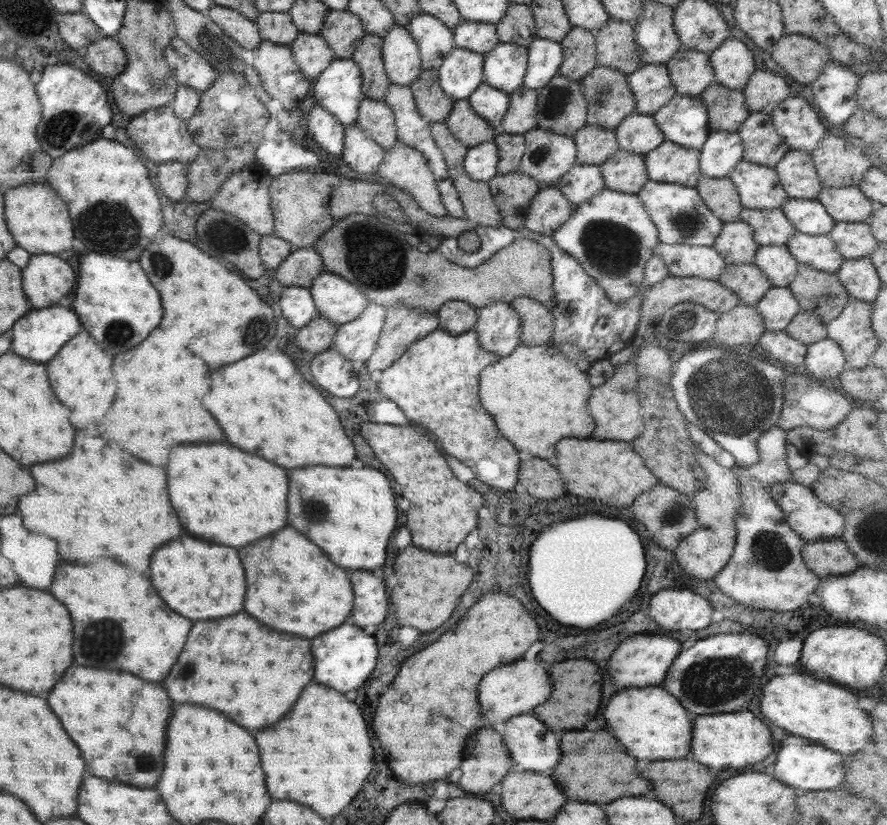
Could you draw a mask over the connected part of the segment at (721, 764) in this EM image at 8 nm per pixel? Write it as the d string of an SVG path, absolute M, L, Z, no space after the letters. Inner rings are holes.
M729 712L711 714L711 716L693 716L693 732L691 732L691 754L693 758L709 768L725 770L725 768L743 768L755 762L761 762L771 750L771 734L767 726L749 712Z

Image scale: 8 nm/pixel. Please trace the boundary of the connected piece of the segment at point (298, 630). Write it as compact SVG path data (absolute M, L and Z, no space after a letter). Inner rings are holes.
M281 528L267 538L241 546L237 552L247 582L243 610L261 624L311 640L349 618L352 596L345 570L329 562L317 546L293 528Z

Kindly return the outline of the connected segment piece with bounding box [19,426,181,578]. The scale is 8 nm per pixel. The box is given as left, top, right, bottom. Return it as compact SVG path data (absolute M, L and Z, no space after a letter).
M91 426L75 434L75 442L67 458L47 462L47 464L37 464L31 466L29 470L33 470L33 478L37 478L37 484L41 484L39 490L43 490L43 494L41 492L35 494L35 500L21 500L19 512L25 520L25 526L29 526L29 530L37 530L37 534L45 534L57 542L57 554L63 560L91 562L97 556L105 556L105 558L117 556L117 560L121 558L125 560L129 556L129 560L133 562L123 562L123 564L139 570L147 578L149 554L157 546L181 534L177 516L175 512L171 514L163 468L149 466L143 462L139 464L137 458L133 458L131 462L131 456L125 450L121 450L115 442L103 440L103 454L101 454L99 432Z

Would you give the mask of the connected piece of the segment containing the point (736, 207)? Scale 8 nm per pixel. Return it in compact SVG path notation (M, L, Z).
M700 175L694 189L713 216L720 218L723 223L740 220L740 198L728 177L709 178Z

